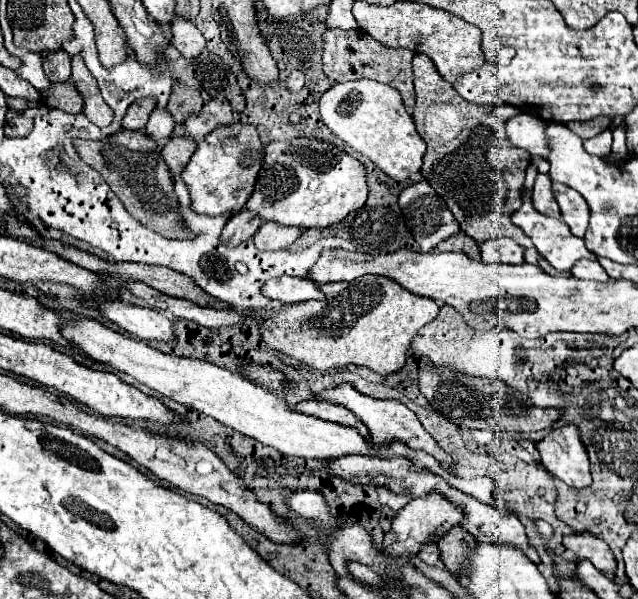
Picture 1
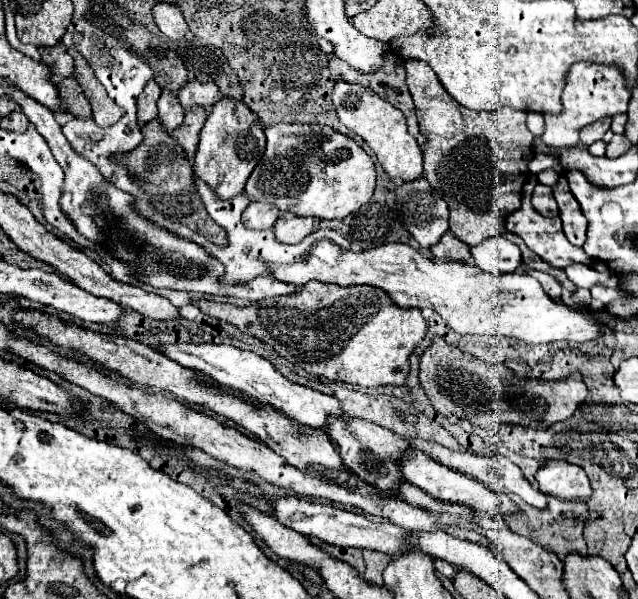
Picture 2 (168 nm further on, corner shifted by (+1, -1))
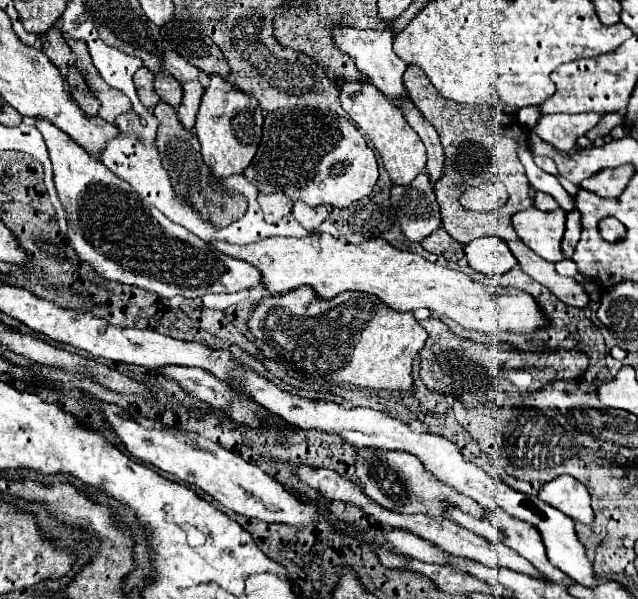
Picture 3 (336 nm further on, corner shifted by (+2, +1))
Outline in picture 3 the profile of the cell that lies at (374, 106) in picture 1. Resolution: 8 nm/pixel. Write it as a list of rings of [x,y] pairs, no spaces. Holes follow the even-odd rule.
[[[367,82],[343,84],[339,98],[341,98],[343,110],[355,122],[355,126],[369,136],[369,140],[381,154],[385,170],[389,172],[393,184],[409,184],[417,174],[423,172],[425,162],[427,162],[425,146],[419,140],[417,132],[405,122],[401,110],[393,106],[389,98],[385,98],[373,84],[367,84]]]

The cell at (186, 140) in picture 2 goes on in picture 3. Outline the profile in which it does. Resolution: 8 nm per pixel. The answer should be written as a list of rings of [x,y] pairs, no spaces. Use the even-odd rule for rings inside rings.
[[[183,82],[181,86],[183,86],[183,100],[181,100],[181,106],[177,108],[177,114],[179,114],[179,120],[183,122],[183,126],[187,126],[191,130],[195,124],[195,114],[197,114],[205,88],[201,82]]]

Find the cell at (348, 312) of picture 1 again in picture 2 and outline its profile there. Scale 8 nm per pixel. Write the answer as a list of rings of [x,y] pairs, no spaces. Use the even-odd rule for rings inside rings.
[[[308,282],[302,288],[298,288],[294,296],[266,298],[250,306],[220,304],[212,300],[196,300],[194,304],[204,314],[218,320],[226,320],[234,324],[240,332],[270,344],[272,348],[276,348],[280,356],[292,358],[292,362],[304,368],[306,372],[324,376],[334,382],[350,382],[366,388],[376,388],[382,384],[402,386],[408,374],[408,356],[412,354],[416,344],[424,338],[428,328],[428,322],[424,320],[420,308],[398,308],[398,304],[390,302],[390,296],[386,296],[386,292],[366,284],[336,286],[336,284]]]

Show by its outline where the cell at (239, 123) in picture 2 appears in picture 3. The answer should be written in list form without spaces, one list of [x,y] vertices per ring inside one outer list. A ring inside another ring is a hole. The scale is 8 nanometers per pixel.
[[[209,74],[209,86],[203,92],[201,106],[195,120],[195,134],[201,142],[201,154],[217,180],[241,174],[253,160],[263,126],[263,110],[253,94],[245,94],[235,84],[227,82],[219,74]]]

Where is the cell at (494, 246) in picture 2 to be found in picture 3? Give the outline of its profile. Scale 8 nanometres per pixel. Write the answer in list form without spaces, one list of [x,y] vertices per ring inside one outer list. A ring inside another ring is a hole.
[[[483,236],[469,242],[465,246],[465,258],[475,272],[489,276],[501,276],[517,264],[509,246],[499,236]]]

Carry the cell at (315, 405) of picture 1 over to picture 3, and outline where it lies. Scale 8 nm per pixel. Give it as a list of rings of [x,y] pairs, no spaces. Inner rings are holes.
[[[359,448],[357,450],[357,476],[365,488],[365,494],[373,498],[377,504],[391,512],[401,514],[427,514],[429,518],[441,522],[445,520],[447,506],[455,506],[473,518],[485,518],[483,506],[473,502],[471,498],[463,498],[457,490],[441,484],[435,476],[431,476],[421,462],[413,454],[397,452],[397,450],[375,450],[375,448]]]

